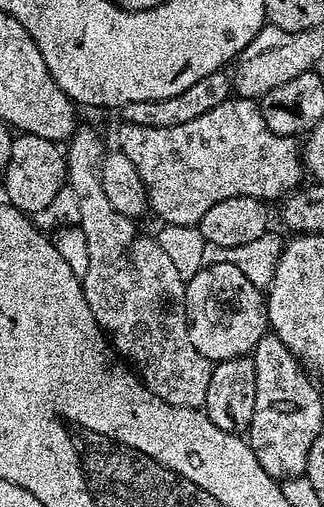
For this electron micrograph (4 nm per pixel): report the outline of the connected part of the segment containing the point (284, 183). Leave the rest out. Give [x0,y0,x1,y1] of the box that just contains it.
[120,96,303,227]

